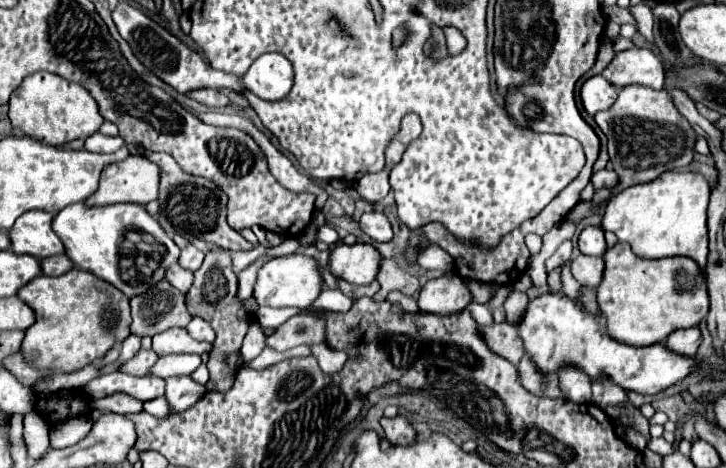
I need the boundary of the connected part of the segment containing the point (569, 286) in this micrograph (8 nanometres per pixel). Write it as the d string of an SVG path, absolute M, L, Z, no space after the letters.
M566 261L560 269L560 279L562 279L562 291L570 297L578 297L578 289L580 289L580 283L572 277L570 273L570 261Z

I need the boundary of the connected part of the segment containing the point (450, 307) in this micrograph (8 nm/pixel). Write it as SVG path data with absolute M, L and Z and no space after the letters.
M446 273L428 281L418 295L418 307L422 313L450 315L462 311L472 301L472 295L464 281L456 273Z

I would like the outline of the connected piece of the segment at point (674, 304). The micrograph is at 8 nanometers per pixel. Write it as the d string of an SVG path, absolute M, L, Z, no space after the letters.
M616 243L606 251L604 261L606 269L602 283L598 285L598 309L608 319L610 337L618 337L620 341L626 341L630 345L652 345L664 341L676 329L696 327L708 315L710 303L706 277L702 277L700 265L696 265L696 261L690 261L690 257L666 257L650 263L650 259L636 257L630 245Z

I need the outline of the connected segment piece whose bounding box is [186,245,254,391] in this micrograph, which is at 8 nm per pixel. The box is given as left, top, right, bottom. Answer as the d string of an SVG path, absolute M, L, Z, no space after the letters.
M214 245L206 253L202 267L194 273L194 283L192 283L190 291L186 293L186 305L192 315L206 317L206 321L210 321L212 329L216 331L216 341L212 343L210 359L206 363L210 369L210 381L208 381L206 389L208 391L216 391L216 389L226 391L234 379L234 371L228 367L226 357L230 353L240 351L242 339L254 321L254 313L248 313L244 309L244 303L238 299L238 277L232 271L232 259L226 249Z

